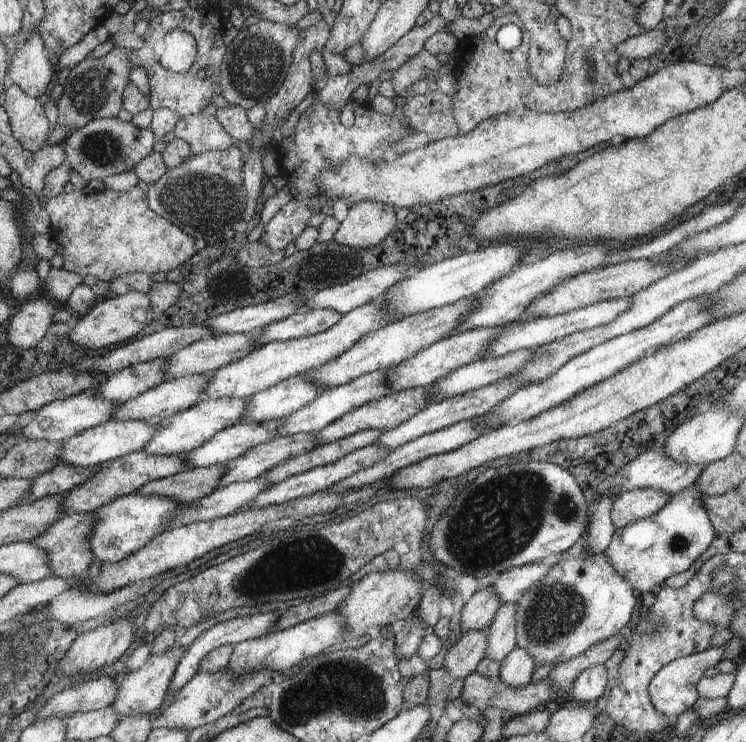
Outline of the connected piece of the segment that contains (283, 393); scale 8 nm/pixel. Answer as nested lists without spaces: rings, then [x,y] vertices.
[[[296,375],[252,396],[241,422],[264,423],[268,419],[284,419],[309,405],[327,391],[308,375]]]

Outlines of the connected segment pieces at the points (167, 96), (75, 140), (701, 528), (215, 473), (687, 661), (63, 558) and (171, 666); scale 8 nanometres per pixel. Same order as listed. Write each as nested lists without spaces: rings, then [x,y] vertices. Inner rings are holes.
[[[187,6],[182,10],[171,10],[162,12],[150,20],[148,30],[142,35],[143,46],[138,50],[131,50],[128,54],[128,62],[132,69],[144,68],[149,76],[151,106],[157,109],[169,109],[176,112],[181,118],[199,114],[211,104],[212,98],[216,94],[220,95],[220,68],[224,61],[226,44],[222,42],[222,18],[220,14],[211,8],[196,10]],[[179,29],[194,36],[197,41],[198,60],[190,70],[182,73],[172,73],[162,67],[158,62],[158,45],[164,36],[172,30]]]
[[[120,118],[95,119],[86,126],[74,131],[64,142],[62,147],[65,151],[66,164],[87,181],[131,172],[134,166],[153,152],[155,144],[154,134],[149,128],[142,129],[132,122],[124,122]]]
[[[696,486],[686,487],[673,495],[656,515],[635,520],[624,528],[615,529],[603,555],[608,564],[636,589],[638,596],[650,592],[654,586],[665,585],[667,578],[686,572],[712,544],[717,534],[699,499],[703,494]]]
[[[223,464],[190,467],[176,475],[150,481],[138,493],[165,496],[177,500],[180,504],[192,503],[220,487],[226,471],[227,466]]]
[[[726,645],[673,660],[653,676],[649,684],[649,696],[658,712],[662,712],[669,718],[671,725],[676,722],[682,712],[686,712],[699,699],[696,683],[704,676],[705,671],[719,662]]]
[[[97,511],[66,514],[58,519],[44,534],[32,542],[49,553],[49,563],[56,577],[82,577],[96,560],[91,544],[91,534],[98,520]]]
[[[174,646],[172,650],[161,655],[150,655],[146,662],[136,672],[127,673],[117,688],[115,699],[110,705],[115,713],[120,716],[137,714],[150,714],[156,711],[165,702],[172,687],[173,676],[177,670],[176,662],[180,662],[180,656],[184,656],[186,648]]]

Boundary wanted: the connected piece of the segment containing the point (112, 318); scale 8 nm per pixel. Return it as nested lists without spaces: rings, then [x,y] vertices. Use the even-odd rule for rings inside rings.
[[[132,291],[125,295],[114,294],[98,300],[86,316],[79,317],[73,324],[69,337],[84,348],[102,350],[138,337],[152,320],[156,320],[156,315],[152,309],[152,301],[146,293]]]

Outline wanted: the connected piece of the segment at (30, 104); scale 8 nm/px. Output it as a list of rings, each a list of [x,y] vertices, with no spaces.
[[[8,83],[1,105],[8,114],[13,136],[20,142],[21,148],[34,153],[48,146],[53,129],[46,118],[44,106],[36,97],[30,97],[20,86]]]

